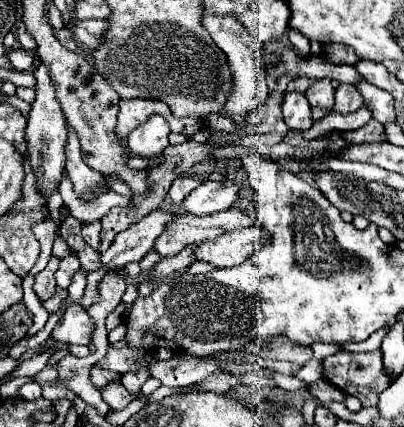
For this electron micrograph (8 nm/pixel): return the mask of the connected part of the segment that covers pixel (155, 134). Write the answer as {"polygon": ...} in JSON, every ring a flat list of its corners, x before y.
{"polygon":[[151,115,143,125,133,129,127,139,127,147,133,155,143,159,155,159,169,145,169,125,161,115]]}

